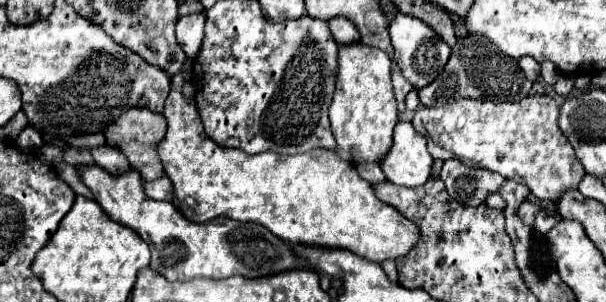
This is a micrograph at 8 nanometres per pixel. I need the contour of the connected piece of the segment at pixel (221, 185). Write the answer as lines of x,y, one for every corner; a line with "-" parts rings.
172,77
170,95
164,107
166,119
166,137
158,141
158,157
162,161
166,177
172,181
174,199
172,205
190,221
206,223
214,217
230,217
244,223
258,223
264,225
268,231
276,233
276,237
288,243
300,243
310,247
326,247
326,249
348,249
358,257
368,261
384,261
384,259
398,259
406,255
418,241
418,227
400,215
390,205
382,203
368,181
364,181
354,165
340,159
334,151
316,149
302,155
278,155
272,151
264,151
258,155
248,155
240,149
228,149
216,145
206,133
200,123
198,109
192,99
184,97
182,93
184,77

